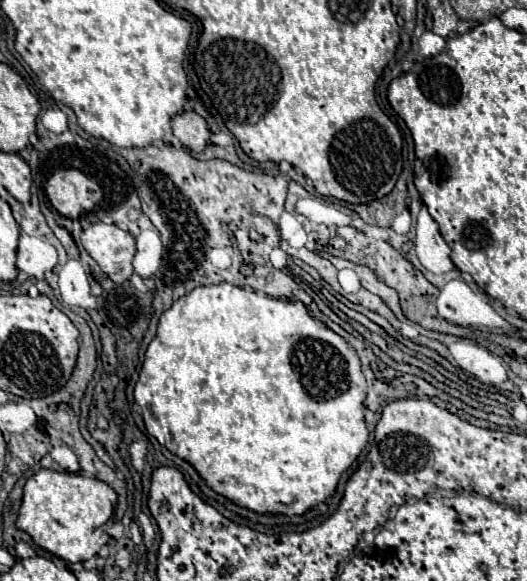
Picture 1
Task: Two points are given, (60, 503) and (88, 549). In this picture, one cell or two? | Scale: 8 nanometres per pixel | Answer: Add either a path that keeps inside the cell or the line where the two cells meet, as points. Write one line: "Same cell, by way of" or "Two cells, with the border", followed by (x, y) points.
Same cell, by way of (62, 515), (84, 542)

